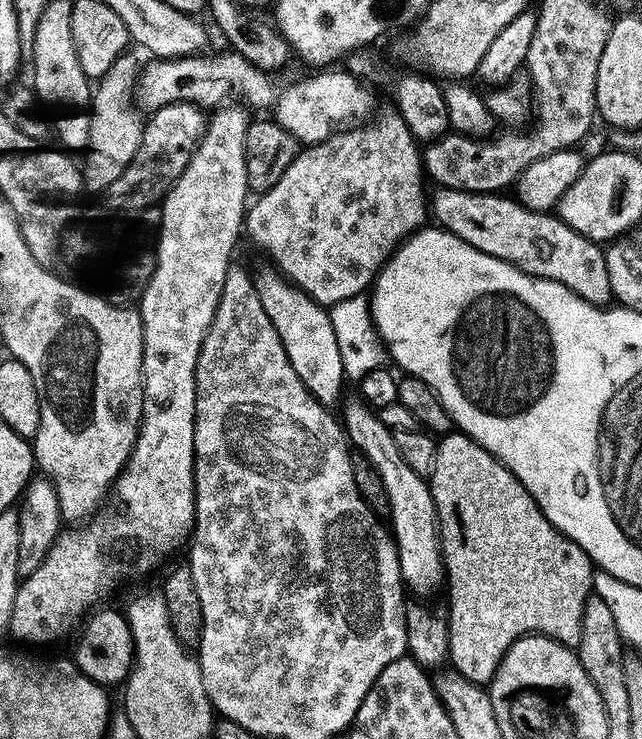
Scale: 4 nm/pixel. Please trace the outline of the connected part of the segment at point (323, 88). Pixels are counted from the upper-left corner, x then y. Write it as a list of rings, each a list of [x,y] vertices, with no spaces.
[[[320,70],[306,80],[292,84],[281,91],[274,105],[274,119],[301,145],[320,144],[335,136],[345,127],[347,120],[360,122],[368,112],[368,92],[361,81],[347,70]]]

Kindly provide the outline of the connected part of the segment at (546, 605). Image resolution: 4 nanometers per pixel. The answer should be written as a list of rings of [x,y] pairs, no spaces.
[[[456,430],[445,435],[436,446],[436,465],[430,477],[430,487],[434,506],[436,507],[436,523],[440,526],[440,552],[444,556],[444,574],[446,577],[446,592],[448,588],[448,612],[446,619],[448,623],[449,650],[447,659],[455,671],[460,672],[470,682],[491,685],[492,679],[496,676],[498,666],[502,658],[510,650],[515,640],[522,636],[549,636],[551,640],[566,645],[573,650],[579,649],[582,638],[582,610],[586,606],[588,597],[593,595],[592,577],[594,565],[587,554],[569,538],[558,531],[557,528],[542,514],[538,502],[518,482],[518,478],[507,468],[502,461],[494,454],[486,451],[481,444],[474,442],[463,432]]]

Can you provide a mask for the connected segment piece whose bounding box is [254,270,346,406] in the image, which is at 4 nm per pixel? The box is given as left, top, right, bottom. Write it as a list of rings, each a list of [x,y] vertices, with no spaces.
[[[275,270],[269,272],[255,273],[254,283],[256,293],[262,302],[262,310],[266,310],[266,315],[270,317],[270,322],[274,322],[274,330],[278,330],[278,338],[282,338],[282,346],[286,350],[286,358],[290,358],[290,364],[294,366],[294,372],[310,390],[310,394],[319,404],[332,406],[336,399],[341,399],[340,391],[346,385],[344,367],[342,366],[342,354],[338,354],[338,337],[334,334],[331,311],[325,305],[314,302],[301,288],[291,284],[288,279],[281,276]]]

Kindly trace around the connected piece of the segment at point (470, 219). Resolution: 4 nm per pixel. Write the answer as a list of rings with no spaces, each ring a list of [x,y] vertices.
[[[437,187],[436,193],[430,196],[430,212],[435,223],[445,232],[452,232],[460,236],[470,246],[474,246],[482,254],[490,254],[494,258],[504,260],[531,276],[546,278],[554,282],[562,282],[576,296],[597,306],[608,306],[613,303],[614,297],[610,286],[610,277],[607,270],[605,249],[595,244],[590,238],[578,234],[566,222],[560,220],[559,215],[551,211],[532,212],[520,204],[519,200],[508,194],[493,194],[491,192],[463,192],[453,188]]]

